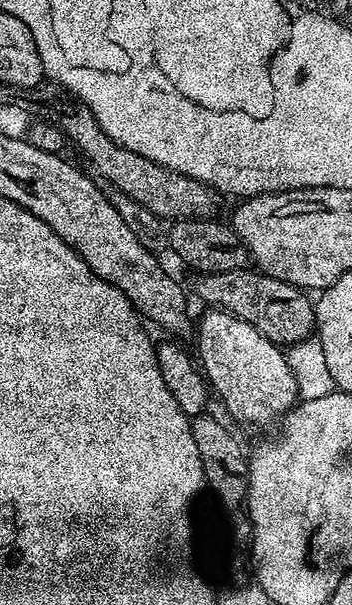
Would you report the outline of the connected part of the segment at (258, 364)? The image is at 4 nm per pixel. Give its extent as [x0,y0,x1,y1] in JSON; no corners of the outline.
[197,308,299,426]

